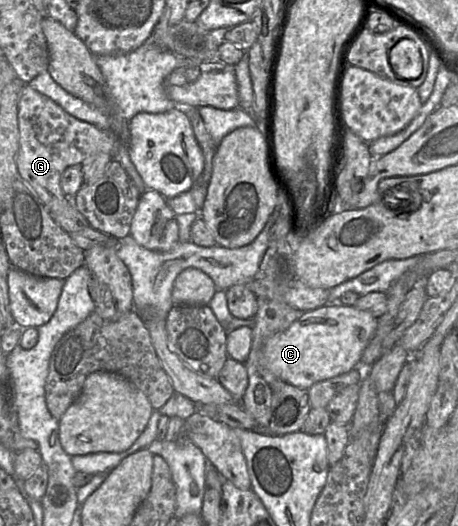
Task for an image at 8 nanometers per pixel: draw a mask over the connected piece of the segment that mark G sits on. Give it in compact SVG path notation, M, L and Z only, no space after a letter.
M24 85L19 95L17 122L18 122L18 132L19 132L18 151L16 156L18 177L22 179L36 193L36 195L39 197L39 199L42 201L42 203L45 205L48 211L50 210L54 202L58 202L59 199L63 199L65 196L60 186L60 178L61 178L61 174L64 172L66 168L74 164L82 164L82 162L86 158L100 152L109 153L112 156L112 160L113 160L113 155L116 154L116 143L118 138L112 131L105 131L103 129L96 127L91 123L88 123L86 121L71 116L67 112L65 112L57 103L51 100L49 97L37 92L36 90L34 90L28 85Z

